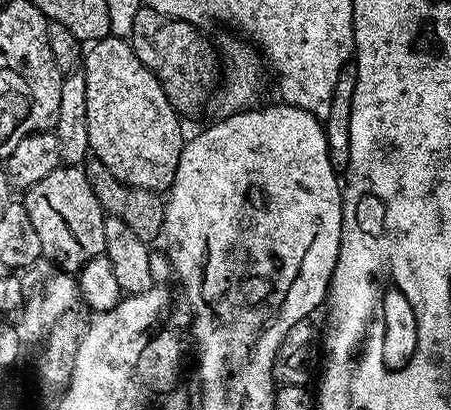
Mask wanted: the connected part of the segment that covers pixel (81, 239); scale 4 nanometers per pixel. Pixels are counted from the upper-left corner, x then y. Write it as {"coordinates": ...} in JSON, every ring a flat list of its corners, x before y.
{"coordinates":[[61,164,50,176,38,180,29,190,23,191,22,201,30,216,34,228,38,231,38,240,42,240,42,255,58,268,69,272,78,272,90,260,101,257,105,253,105,219,102,204,98,204,98,196,94,196,94,188,90,188,90,180,86,180,86,172,80,166]]}

